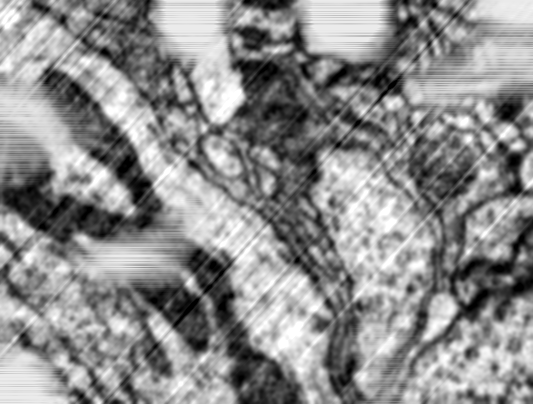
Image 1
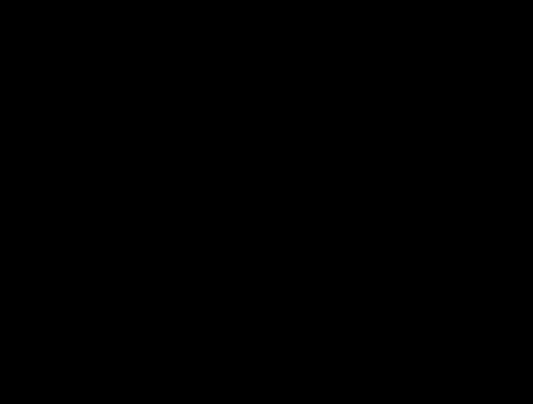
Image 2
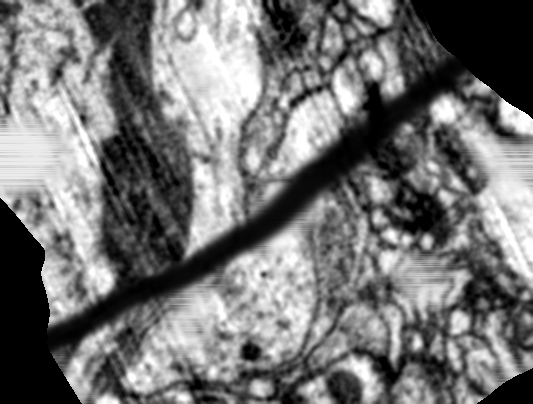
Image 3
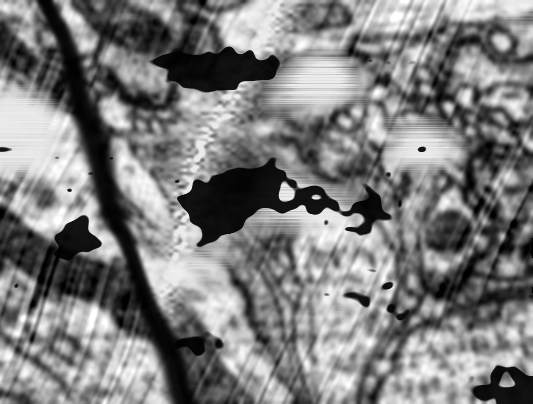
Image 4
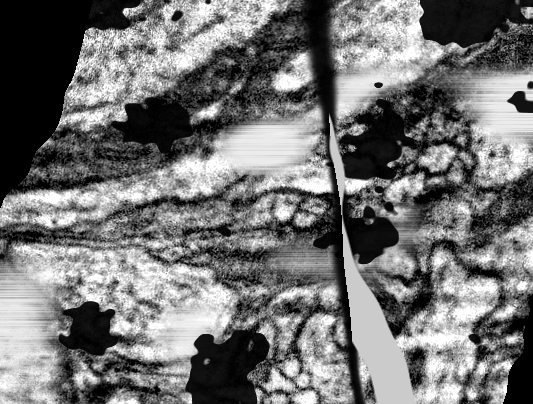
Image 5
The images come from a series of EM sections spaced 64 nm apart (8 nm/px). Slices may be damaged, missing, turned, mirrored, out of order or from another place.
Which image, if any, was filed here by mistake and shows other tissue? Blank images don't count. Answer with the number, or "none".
none

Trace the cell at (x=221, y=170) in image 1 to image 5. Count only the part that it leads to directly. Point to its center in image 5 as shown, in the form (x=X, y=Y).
(x=284, y=203)

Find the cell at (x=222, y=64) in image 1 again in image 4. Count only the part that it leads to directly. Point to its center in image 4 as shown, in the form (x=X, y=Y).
(x=136, y=183)

